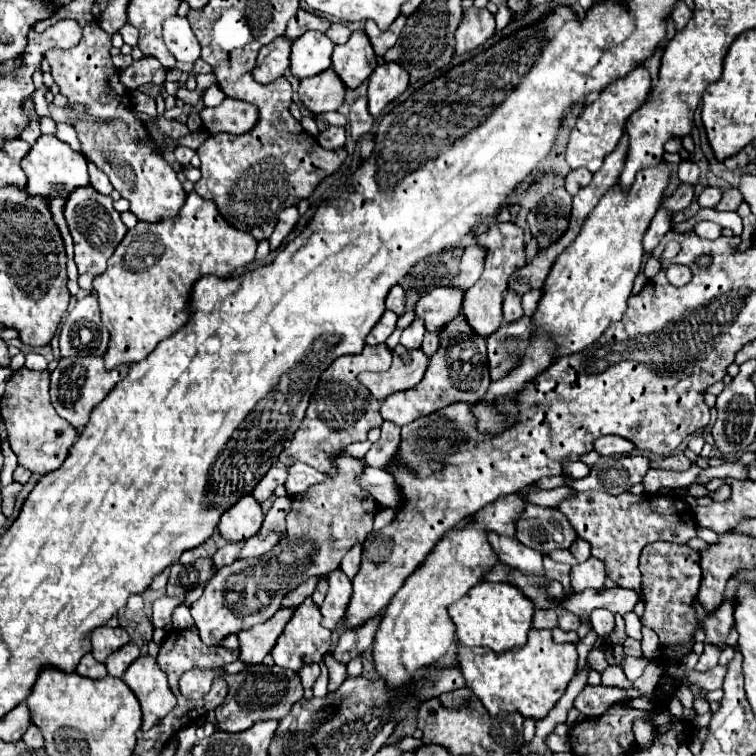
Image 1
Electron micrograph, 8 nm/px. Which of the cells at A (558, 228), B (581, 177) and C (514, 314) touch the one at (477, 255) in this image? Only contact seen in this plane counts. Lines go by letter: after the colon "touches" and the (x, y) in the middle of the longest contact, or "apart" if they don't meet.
A: apart
B: apart
C: apart

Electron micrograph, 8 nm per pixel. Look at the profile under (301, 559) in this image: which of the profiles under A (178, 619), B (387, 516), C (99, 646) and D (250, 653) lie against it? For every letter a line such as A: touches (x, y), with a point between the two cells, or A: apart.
A: touches (191, 616)
B: touches (373, 520)
C: apart
D: touches (260, 623)

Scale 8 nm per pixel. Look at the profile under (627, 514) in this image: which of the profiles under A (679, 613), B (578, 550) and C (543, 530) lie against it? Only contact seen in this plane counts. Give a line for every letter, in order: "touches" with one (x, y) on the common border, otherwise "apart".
A: touches (643, 549)
B: touches (587, 542)
C: touches (567, 520)

